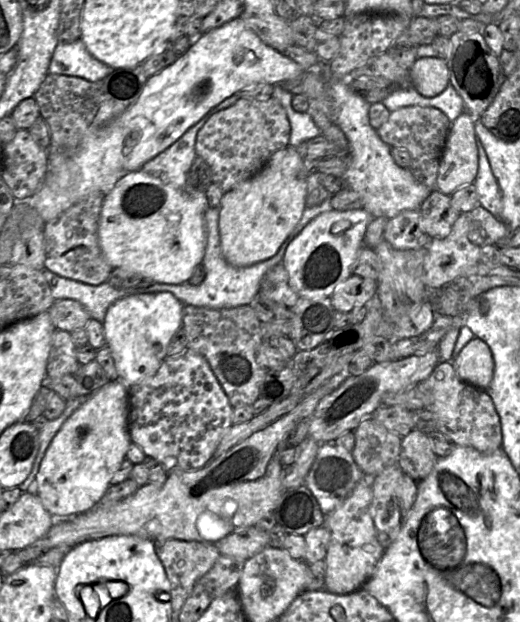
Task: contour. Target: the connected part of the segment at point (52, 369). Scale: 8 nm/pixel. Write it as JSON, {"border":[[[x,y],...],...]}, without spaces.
{"border":[[[56,329],[52,336],[51,350],[47,361],[47,375],[51,378],[72,374],[78,368],[76,348],[70,333]]]}

